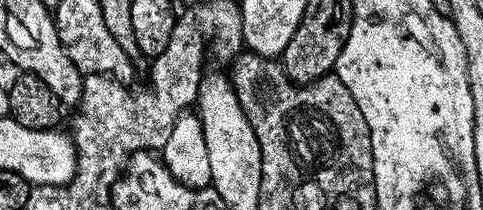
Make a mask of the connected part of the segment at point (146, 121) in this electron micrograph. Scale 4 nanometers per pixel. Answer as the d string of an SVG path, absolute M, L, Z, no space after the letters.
M179 18L175 21L169 44L150 63L149 88L129 92L128 88L120 83L122 81L114 75L84 75L82 96L77 108L79 112L85 114L73 120L75 128L73 140L76 147L80 151L88 152L92 145L102 146L103 142L104 146L112 146L112 142L119 141L115 152L121 156L143 150L162 151L179 115L198 101L204 69L203 52L200 31L189 28Z

